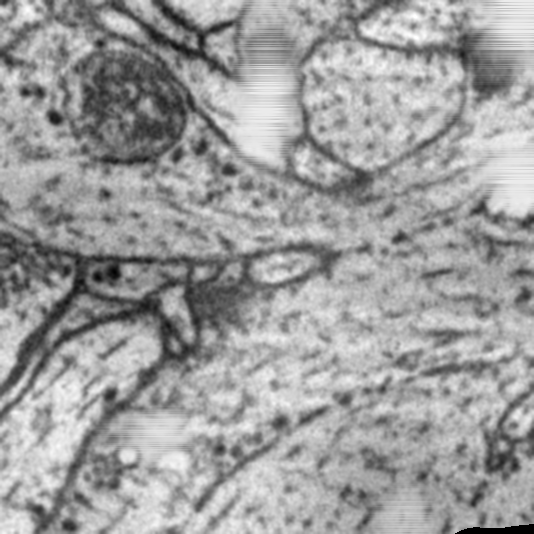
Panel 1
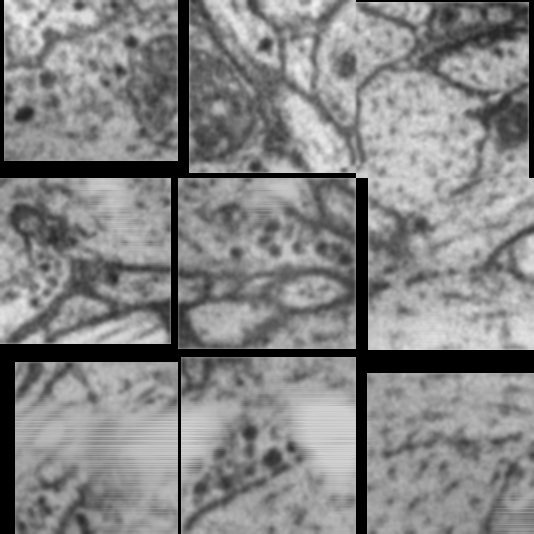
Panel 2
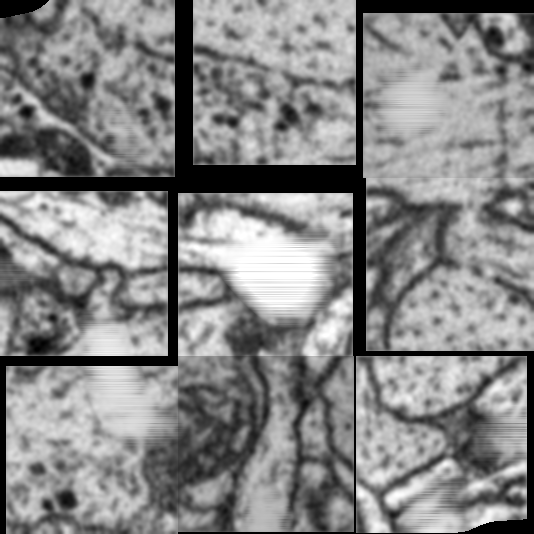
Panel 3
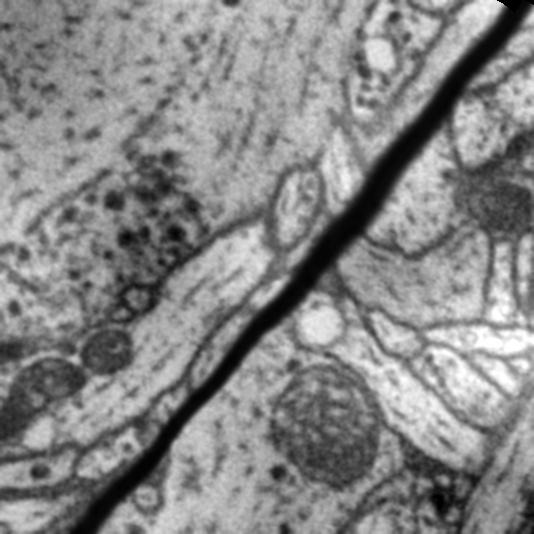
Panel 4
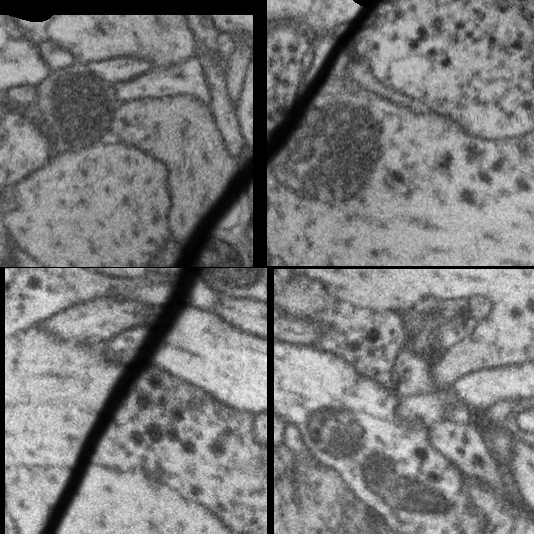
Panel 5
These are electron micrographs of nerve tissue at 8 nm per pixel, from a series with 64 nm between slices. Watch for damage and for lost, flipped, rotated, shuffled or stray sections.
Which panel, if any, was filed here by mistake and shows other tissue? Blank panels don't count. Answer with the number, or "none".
none

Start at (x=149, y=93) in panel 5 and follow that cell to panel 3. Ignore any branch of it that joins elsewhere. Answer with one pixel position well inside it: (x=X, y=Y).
(x=448, y=469)

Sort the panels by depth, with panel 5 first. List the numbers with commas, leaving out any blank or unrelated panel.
5, 4, 3, 2, 1

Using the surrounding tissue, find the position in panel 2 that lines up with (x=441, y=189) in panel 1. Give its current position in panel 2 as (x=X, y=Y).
(x=467, y=235)

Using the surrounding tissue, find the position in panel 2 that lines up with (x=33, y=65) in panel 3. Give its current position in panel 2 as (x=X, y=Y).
(x=88, y=533)

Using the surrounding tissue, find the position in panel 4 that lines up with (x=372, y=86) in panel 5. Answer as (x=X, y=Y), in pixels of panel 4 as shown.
(x=378, y=490)

